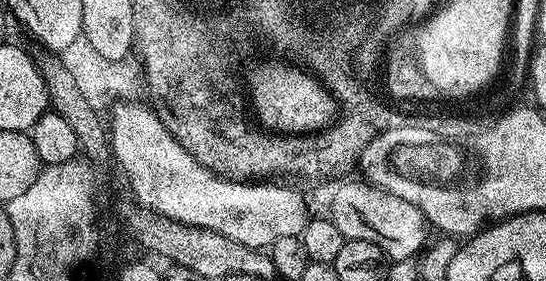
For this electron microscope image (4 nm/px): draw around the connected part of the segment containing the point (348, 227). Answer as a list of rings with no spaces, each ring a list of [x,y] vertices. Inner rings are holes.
[[[347,178],[336,183],[335,193],[331,196],[329,219],[333,226],[337,226],[337,230],[341,230],[344,240],[373,242],[381,246],[388,261],[418,257],[428,243],[429,225],[423,211],[397,194],[389,194],[384,188],[368,184],[366,179],[355,179]]]

